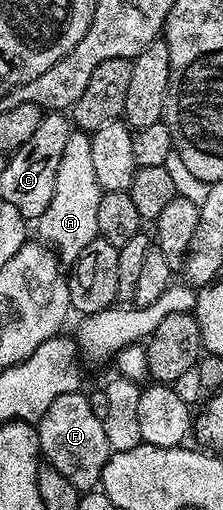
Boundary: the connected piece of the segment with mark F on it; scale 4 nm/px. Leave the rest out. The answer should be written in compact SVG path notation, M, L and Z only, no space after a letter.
M76 392L74 394L62 394L49 404L49 412L40 418L37 423L39 432L39 453L45 459L46 465L52 466L69 484L73 484L80 492L91 492L100 485L103 477L105 464L110 460L113 453L109 440L105 436L102 418L93 416L93 408L89 404L87 394Z

